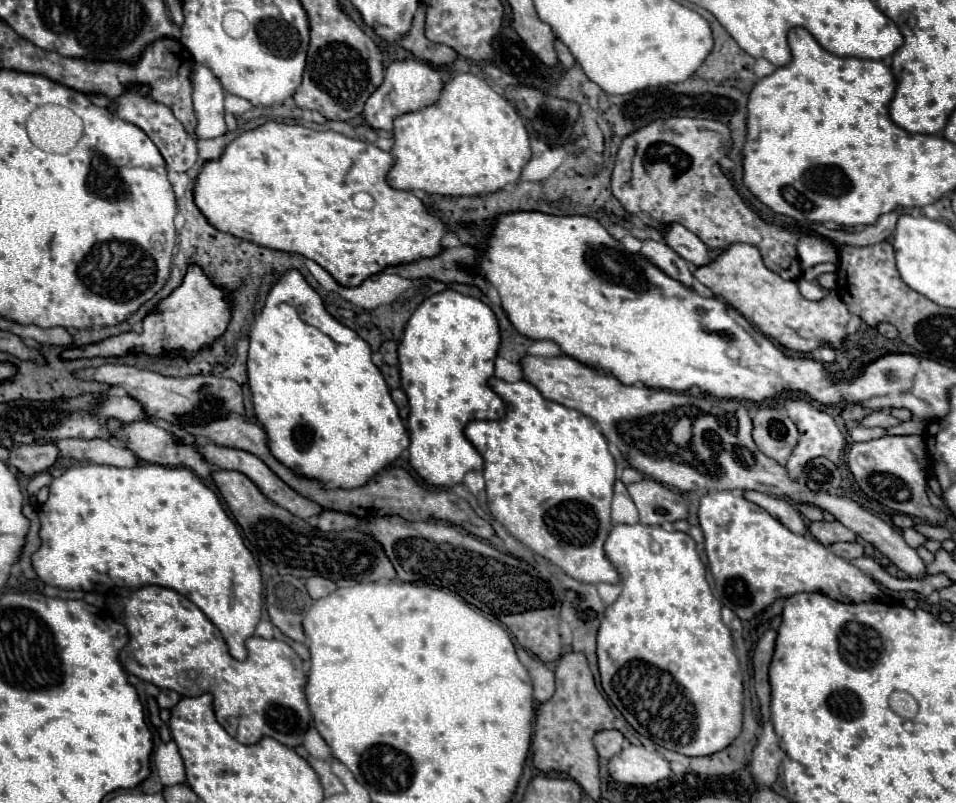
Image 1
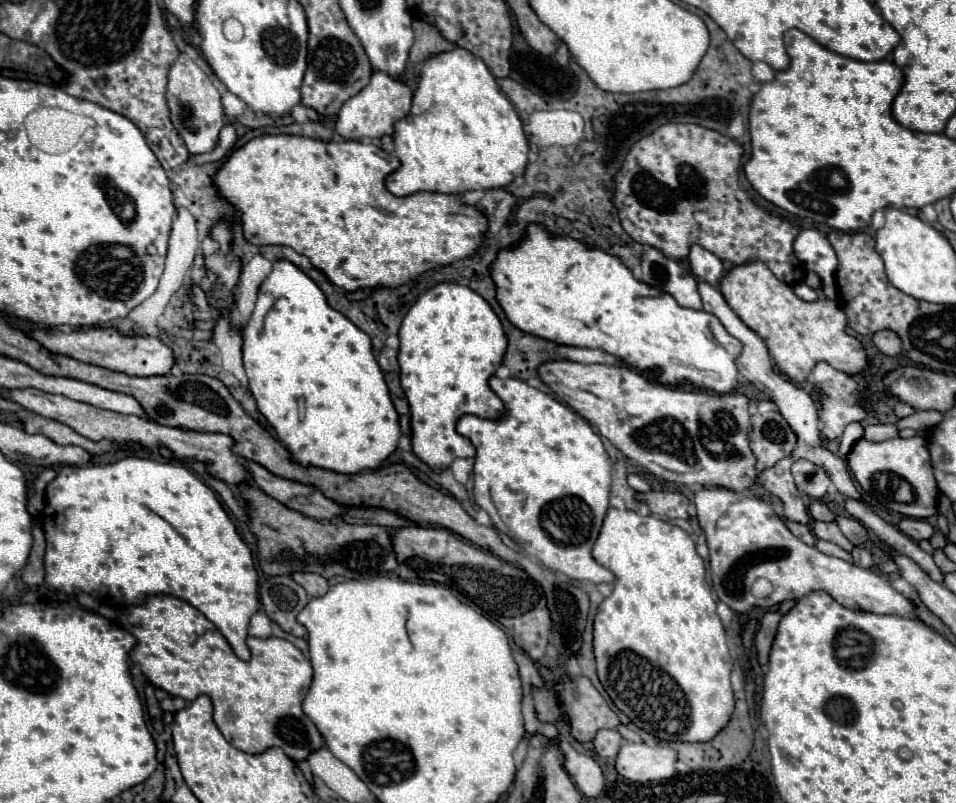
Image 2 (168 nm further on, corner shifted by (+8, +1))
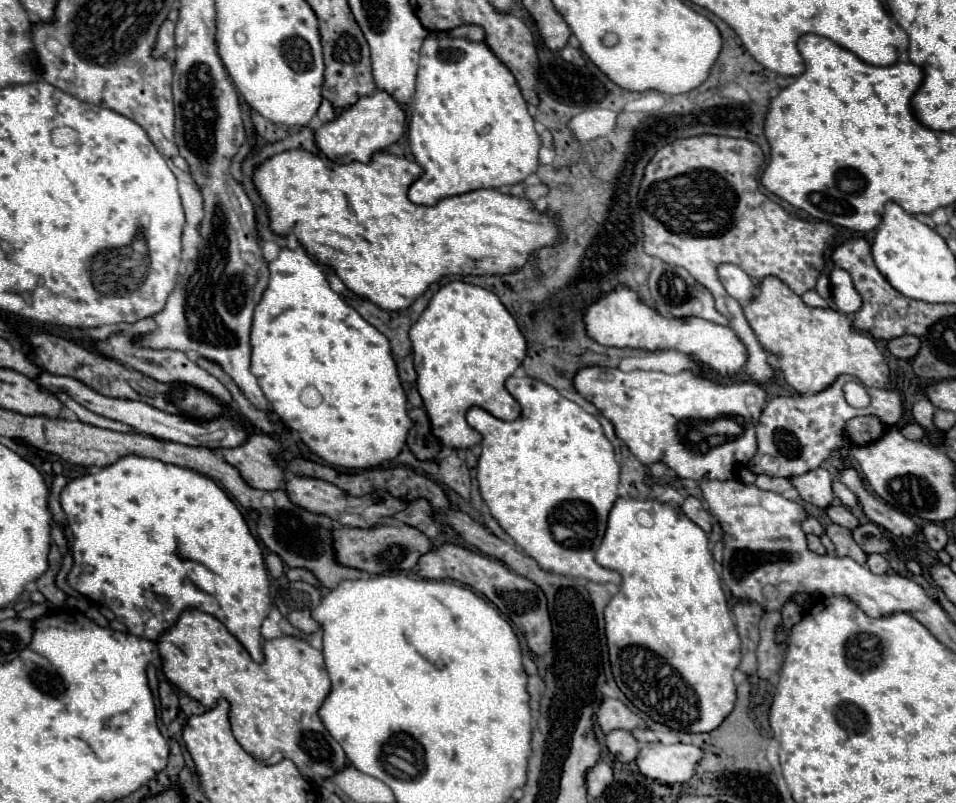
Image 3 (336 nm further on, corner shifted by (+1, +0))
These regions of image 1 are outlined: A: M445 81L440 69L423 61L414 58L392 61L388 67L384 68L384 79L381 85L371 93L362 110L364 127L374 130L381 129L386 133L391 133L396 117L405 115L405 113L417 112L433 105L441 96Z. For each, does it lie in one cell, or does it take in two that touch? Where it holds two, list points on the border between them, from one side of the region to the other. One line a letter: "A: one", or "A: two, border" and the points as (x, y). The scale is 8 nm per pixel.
A: one

